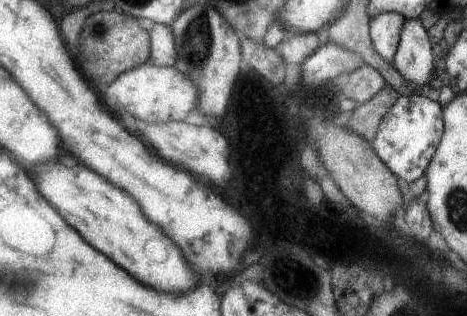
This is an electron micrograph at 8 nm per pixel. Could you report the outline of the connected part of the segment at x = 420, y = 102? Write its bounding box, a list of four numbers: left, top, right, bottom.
[373,94,443,183]

